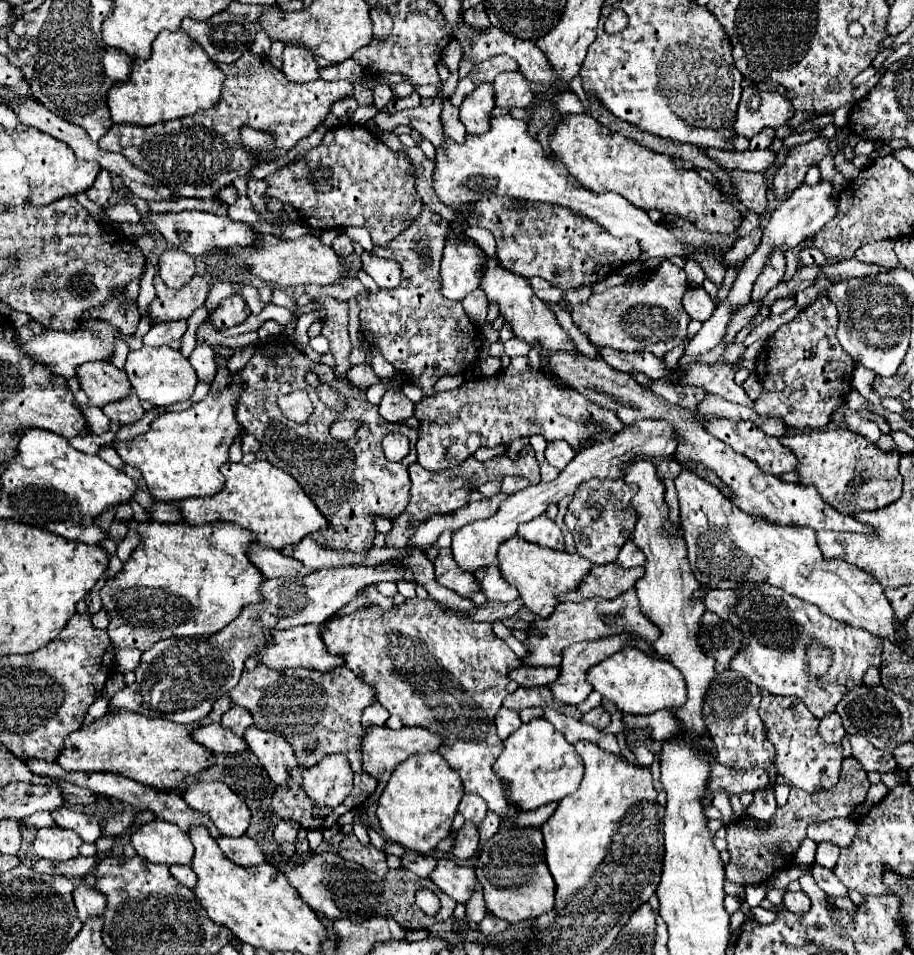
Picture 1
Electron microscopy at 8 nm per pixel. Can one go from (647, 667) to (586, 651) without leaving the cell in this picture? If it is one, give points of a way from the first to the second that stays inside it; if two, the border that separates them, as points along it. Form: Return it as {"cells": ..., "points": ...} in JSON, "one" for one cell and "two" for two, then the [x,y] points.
{"cells":"two","points":[[588,680],[587,672],[593,666],[603,662],[609,656],[615,655],[628,645],[634,646],[650,654],[652,657],[663,658]]}

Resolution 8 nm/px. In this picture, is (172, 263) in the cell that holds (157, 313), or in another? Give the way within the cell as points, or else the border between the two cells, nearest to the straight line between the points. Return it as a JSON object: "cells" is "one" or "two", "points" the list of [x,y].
{"cells":"two","points":[[158,275],[163,279],[163,282],[165,282],[167,286],[179,289],[181,288],[181,286],[188,284],[193,279],[193,276],[196,274]]}

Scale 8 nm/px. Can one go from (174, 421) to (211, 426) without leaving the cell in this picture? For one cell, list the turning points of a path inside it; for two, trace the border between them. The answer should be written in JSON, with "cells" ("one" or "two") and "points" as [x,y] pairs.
{"cells":"one","points":[[199,422]]}

